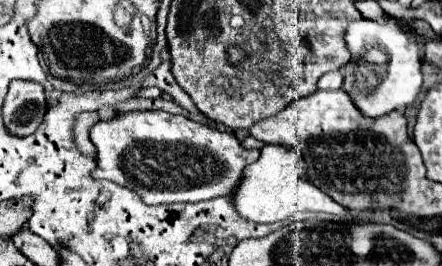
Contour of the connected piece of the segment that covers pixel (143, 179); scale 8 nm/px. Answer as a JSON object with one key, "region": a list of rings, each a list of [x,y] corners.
{"region":[[[165,111],[123,113],[111,121],[99,121],[91,129],[91,141],[97,147],[97,167],[93,169],[93,177],[109,179],[121,187],[137,191],[147,205],[183,201],[193,203],[213,197],[229,197],[237,191],[243,179],[243,169],[259,159],[259,149],[245,149],[233,133],[219,131],[215,127],[195,123],[183,115],[171,115]]]}

